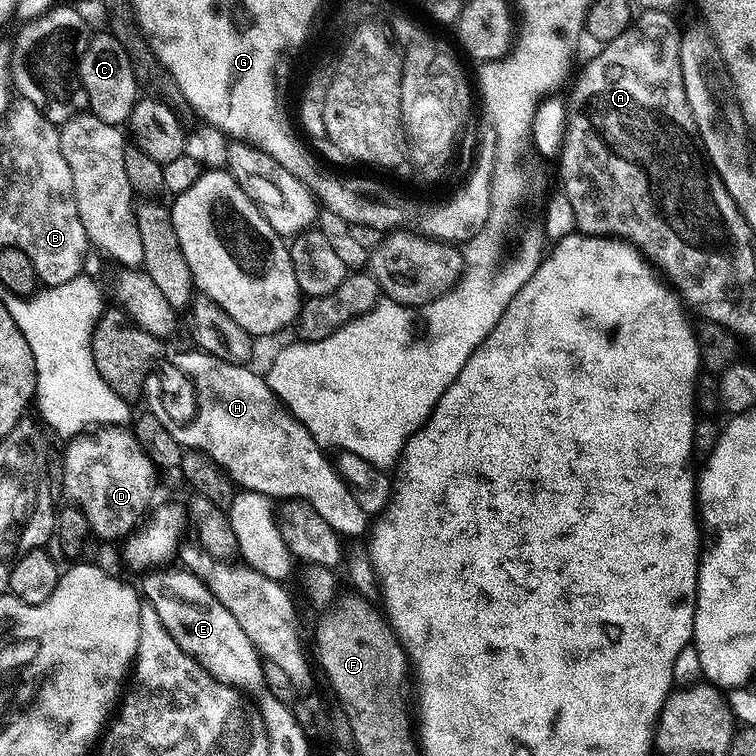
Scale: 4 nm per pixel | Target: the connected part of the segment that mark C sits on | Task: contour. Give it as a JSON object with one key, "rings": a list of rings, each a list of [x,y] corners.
{"rings":[[[103,31],[89,39],[86,50],[80,56],[80,81],[88,95],[91,115],[102,118],[102,122],[107,124],[124,126],[138,99],[138,81],[122,42],[118,42],[111,31]]]}

